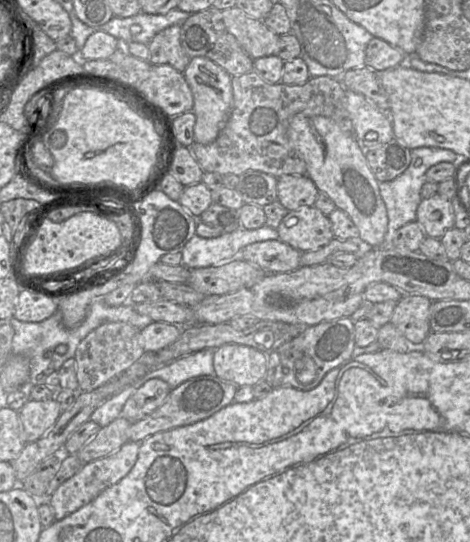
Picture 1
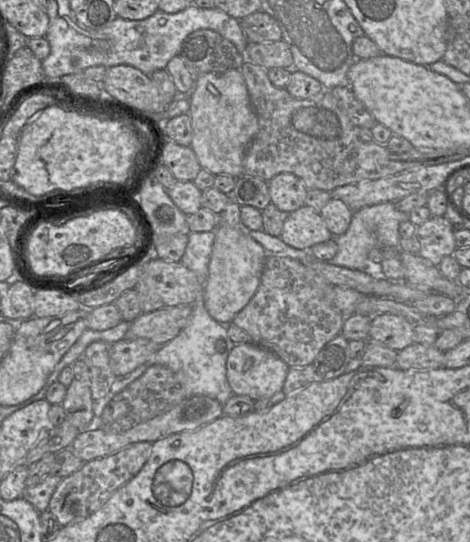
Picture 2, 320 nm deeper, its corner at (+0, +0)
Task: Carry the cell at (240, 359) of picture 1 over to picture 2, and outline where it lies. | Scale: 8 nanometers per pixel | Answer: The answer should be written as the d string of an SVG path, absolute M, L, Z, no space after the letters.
M253 342L237 344L230 351L227 362L227 380L234 395L248 396L254 401L278 398L283 395L283 386L289 366L272 351Z

